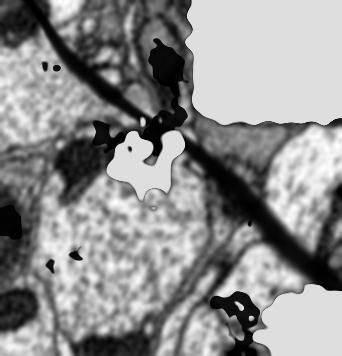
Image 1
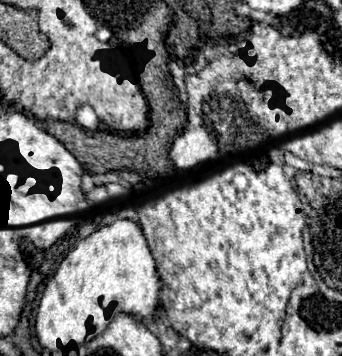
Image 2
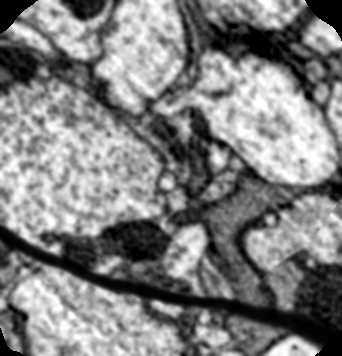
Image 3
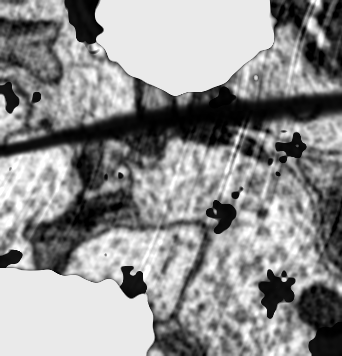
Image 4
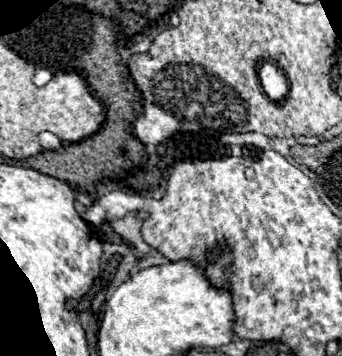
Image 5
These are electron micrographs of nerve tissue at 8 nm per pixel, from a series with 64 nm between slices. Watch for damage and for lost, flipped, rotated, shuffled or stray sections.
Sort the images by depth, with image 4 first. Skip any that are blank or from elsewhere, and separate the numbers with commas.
4, 5, 2, 3, 1

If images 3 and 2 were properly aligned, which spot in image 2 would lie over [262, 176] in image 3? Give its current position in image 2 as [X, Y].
[68, 157]

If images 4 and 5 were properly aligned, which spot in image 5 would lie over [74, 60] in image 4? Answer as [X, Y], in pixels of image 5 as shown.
[13, 94]

